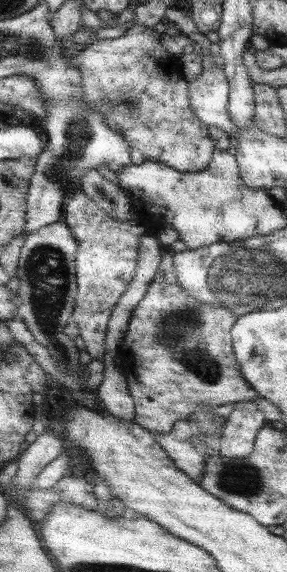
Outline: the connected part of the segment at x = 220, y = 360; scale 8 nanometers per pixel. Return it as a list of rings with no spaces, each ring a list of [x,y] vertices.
[[[168,249],[154,273],[148,291],[134,307],[124,340],[130,353],[124,357],[124,377],[134,402],[134,423],[152,434],[172,433],[177,421],[188,421],[197,411],[209,411],[225,405],[243,401],[255,401],[259,394],[241,376],[241,370],[232,350],[231,328],[237,316],[229,309],[213,304],[202,304],[185,290],[177,281],[174,253]]]

